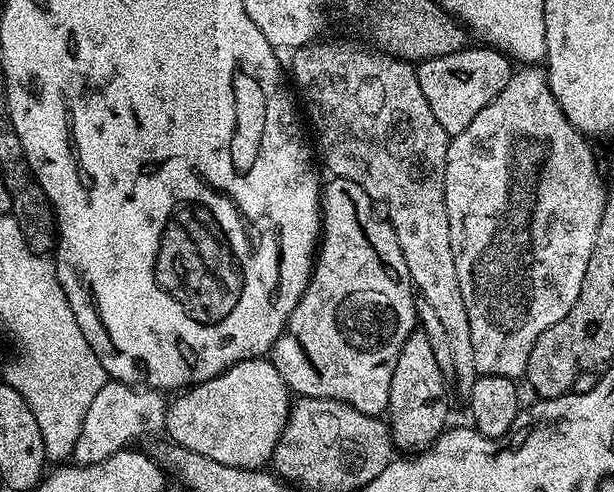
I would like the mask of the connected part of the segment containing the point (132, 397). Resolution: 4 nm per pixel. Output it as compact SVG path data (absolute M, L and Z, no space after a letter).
M108 381L93 397L93 403L85 415L73 454L74 462L88 464L105 461L118 451L137 444L135 442L146 435L155 435L158 431L160 434L167 422L167 405L164 392Z

